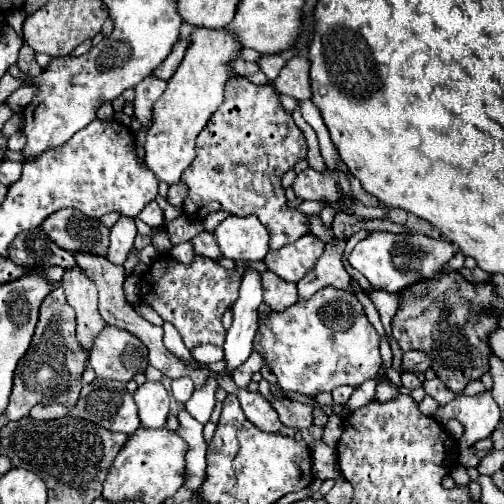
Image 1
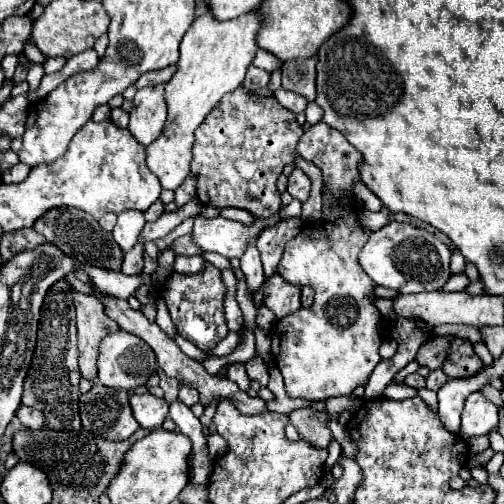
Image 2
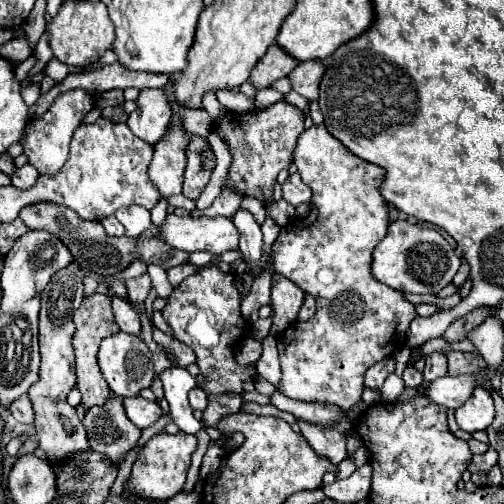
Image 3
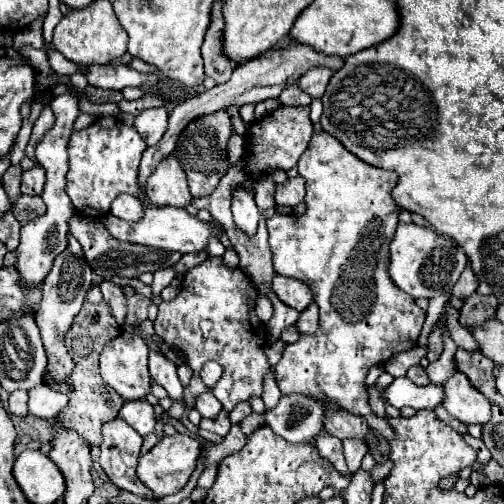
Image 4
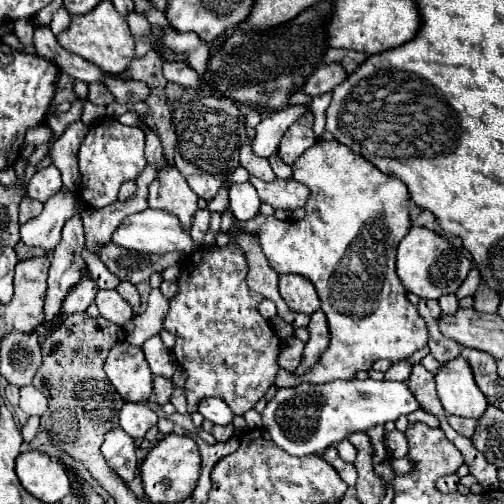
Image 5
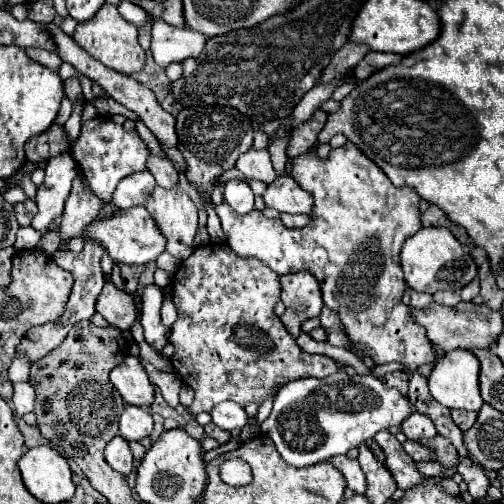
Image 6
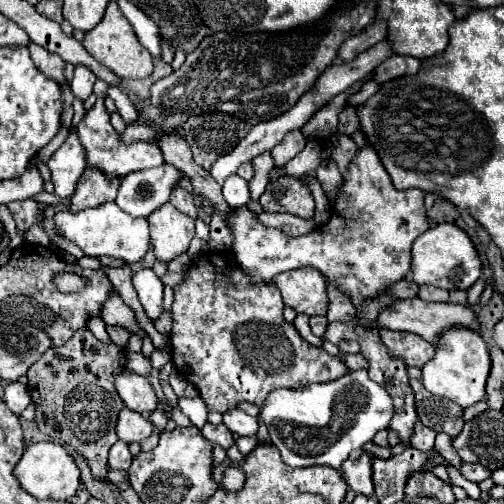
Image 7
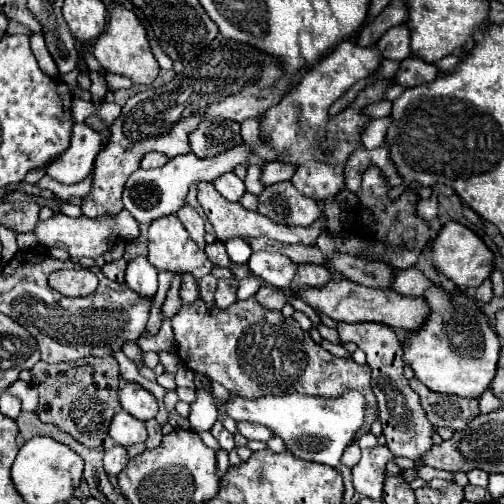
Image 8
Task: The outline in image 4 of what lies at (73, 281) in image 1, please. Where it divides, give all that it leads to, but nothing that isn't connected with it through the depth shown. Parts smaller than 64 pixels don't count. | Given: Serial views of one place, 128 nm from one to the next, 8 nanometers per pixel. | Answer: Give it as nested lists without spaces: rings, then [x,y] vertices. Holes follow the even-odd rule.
[[[102,300],[98,304],[84,302],[82,310],[78,312],[78,316],[66,336],[68,352],[72,352],[76,368],[72,372],[72,378],[68,378],[64,382],[64,388],[60,388],[60,392],[70,396],[70,402],[54,420],[56,420],[56,424],[64,424],[66,428],[80,432],[80,436],[84,436],[90,442],[90,446],[100,446],[102,422],[116,418],[118,410],[122,406],[120,396],[116,396],[116,392],[112,392],[112,388],[108,388],[108,384],[104,384],[104,380],[98,372],[98,356],[100,356],[104,344],[120,332],[122,332],[122,328],[116,324],[114,316],[110,312],[110,306]]]

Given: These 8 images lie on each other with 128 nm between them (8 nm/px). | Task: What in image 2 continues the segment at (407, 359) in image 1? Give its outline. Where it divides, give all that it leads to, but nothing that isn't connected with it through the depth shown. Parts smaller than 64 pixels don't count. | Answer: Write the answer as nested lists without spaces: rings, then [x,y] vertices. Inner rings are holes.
[[[438,336],[438,338],[432,338],[428,340],[416,354],[416,362],[420,366],[426,366],[430,370],[438,370],[442,364],[444,364],[444,358],[446,358],[446,350],[448,350],[448,344],[452,342],[452,336]]]

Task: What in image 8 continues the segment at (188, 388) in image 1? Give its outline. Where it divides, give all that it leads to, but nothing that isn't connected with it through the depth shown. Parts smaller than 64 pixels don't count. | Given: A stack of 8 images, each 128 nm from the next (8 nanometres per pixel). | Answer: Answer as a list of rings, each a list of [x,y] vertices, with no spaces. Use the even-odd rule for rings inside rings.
[[[236,422],[238,434],[242,434],[246,440],[260,440],[260,442],[268,442],[272,438],[272,432],[268,432],[268,428],[264,428],[262,424],[254,424],[254,422]]]

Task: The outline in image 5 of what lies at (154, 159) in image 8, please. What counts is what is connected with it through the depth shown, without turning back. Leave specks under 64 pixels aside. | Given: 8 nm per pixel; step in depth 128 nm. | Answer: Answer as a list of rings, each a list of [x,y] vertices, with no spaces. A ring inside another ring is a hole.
[[[106,118],[90,126],[78,150],[80,166],[80,198],[90,208],[104,208],[116,202],[118,190],[124,182],[134,180],[144,170],[144,132],[120,124],[116,118]]]

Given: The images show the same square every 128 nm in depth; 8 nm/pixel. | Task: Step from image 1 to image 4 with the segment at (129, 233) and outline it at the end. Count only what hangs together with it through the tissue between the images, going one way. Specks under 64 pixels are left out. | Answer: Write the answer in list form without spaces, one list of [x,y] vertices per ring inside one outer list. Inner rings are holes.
[[[124,194],[112,202],[112,214],[126,222],[138,222],[144,214],[144,204],[140,204],[134,196]]]

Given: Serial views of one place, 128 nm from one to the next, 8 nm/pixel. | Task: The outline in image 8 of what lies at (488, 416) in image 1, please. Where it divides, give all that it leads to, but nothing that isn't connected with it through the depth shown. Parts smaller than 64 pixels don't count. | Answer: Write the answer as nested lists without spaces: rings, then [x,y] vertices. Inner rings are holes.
[[[430,288],[426,296],[432,312],[420,328],[420,332],[408,334],[408,346],[404,346],[404,358],[410,362],[416,378],[438,394],[456,394],[460,398],[480,398],[496,374],[496,362],[500,354],[500,340],[488,326],[486,316],[476,308],[472,298],[462,294],[448,294],[442,288]],[[452,342],[468,342],[460,352]]]

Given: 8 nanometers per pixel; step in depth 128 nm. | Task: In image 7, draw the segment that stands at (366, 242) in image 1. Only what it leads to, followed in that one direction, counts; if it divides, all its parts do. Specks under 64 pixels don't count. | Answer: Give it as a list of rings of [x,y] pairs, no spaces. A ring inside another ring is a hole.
[[[436,224],[416,238],[412,244],[412,280],[422,286],[438,286],[446,290],[468,290],[482,276],[480,256],[468,234],[454,224]]]

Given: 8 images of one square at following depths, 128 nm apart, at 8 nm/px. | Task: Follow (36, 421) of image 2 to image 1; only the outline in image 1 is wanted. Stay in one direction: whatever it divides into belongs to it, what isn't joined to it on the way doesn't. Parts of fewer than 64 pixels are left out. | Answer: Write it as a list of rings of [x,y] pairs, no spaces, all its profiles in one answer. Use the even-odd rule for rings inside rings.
[[[38,404],[32,408],[30,416],[36,418],[36,420],[52,420],[52,418],[60,418],[60,416],[66,416],[72,408],[64,406],[64,404]]]

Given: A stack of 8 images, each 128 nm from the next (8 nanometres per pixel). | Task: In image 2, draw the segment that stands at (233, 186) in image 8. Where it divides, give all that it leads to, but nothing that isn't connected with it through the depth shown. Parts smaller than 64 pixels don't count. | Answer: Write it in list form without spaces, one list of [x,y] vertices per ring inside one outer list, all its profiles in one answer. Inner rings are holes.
[[[256,246],[248,248],[244,252],[244,256],[240,258],[240,268],[246,276],[246,286],[248,286],[248,292],[254,296],[260,286],[264,284],[264,270],[262,270],[262,262],[260,262],[260,252]]]

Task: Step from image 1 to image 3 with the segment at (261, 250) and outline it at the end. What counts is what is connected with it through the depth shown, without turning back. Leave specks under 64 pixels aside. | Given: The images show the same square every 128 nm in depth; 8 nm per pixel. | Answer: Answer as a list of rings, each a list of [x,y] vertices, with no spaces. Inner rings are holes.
[[[168,214],[160,230],[158,238],[184,252],[206,250],[210,254],[222,254],[238,248],[238,230],[232,218],[224,216],[208,218]]]

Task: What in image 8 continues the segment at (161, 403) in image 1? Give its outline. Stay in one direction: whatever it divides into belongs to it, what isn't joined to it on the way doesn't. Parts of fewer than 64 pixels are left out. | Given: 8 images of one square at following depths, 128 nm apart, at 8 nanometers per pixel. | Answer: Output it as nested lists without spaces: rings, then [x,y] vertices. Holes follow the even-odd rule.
[[[118,412],[110,424],[110,438],[120,446],[146,442],[145,422],[130,416],[128,412]]]

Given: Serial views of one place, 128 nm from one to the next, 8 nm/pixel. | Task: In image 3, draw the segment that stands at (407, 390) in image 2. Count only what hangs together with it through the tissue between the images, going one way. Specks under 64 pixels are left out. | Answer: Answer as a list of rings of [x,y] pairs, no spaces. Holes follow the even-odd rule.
[[[390,374],[384,382],[384,386],[380,388],[380,396],[384,402],[396,402],[398,396],[402,394],[402,390],[404,390],[402,378],[398,374]]]

